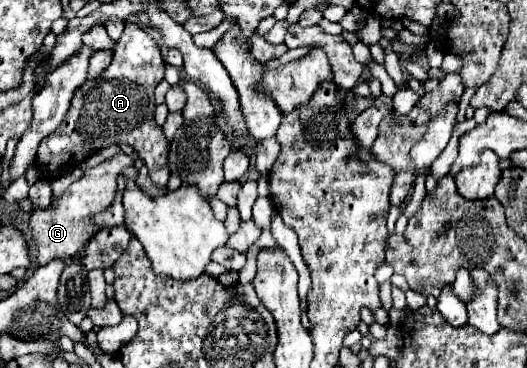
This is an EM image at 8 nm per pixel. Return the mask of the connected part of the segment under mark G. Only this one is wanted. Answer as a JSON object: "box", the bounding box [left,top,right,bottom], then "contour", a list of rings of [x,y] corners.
{"box":[30,152,134,264],"contour":[[[118,152],[112,160],[106,160],[94,168],[88,168],[86,174],[78,182],[70,184],[70,188],[60,198],[54,198],[48,208],[32,210],[30,236],[32,236],[32,244],[36,248],[38,264],[46,264],[54,258],[70,260],[72,256],[78,254],[78,250],[98,230],[94,224],[90,224],[90,216],[104,212],[112,204],[114,194],[116,194],[116,178],[128,166],[134,166],[134,160],[130,156],[126,156],[124,152]]]}

